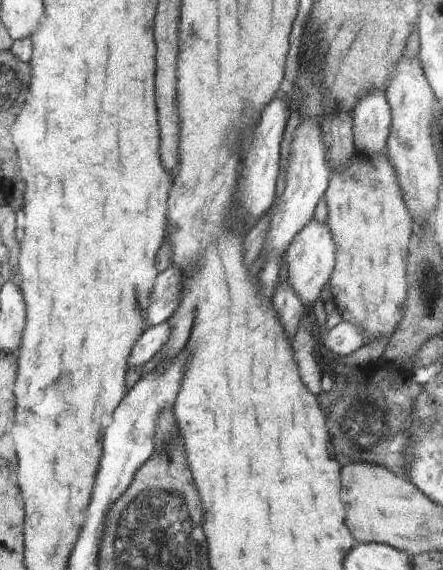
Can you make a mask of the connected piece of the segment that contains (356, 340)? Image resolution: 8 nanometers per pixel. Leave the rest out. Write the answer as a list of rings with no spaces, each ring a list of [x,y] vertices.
[[[341,321],[328,330],[321,340],[324,347],[337,356],[346,356],[358,351],[366,341],[360,327],[354,323],[348,323],[348,321]]]

